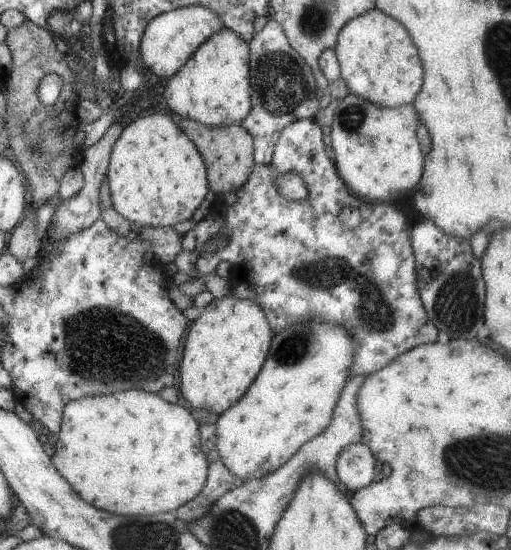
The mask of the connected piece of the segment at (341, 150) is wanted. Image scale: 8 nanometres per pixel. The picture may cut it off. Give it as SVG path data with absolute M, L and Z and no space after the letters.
M346 94L338 102L330 124L330 144L335 154L333 163L338 176L353 195L366 202L396 202L404 192L412 191L422 174L422 154L416 140L418 114L412 104L379 107L355 94Z

